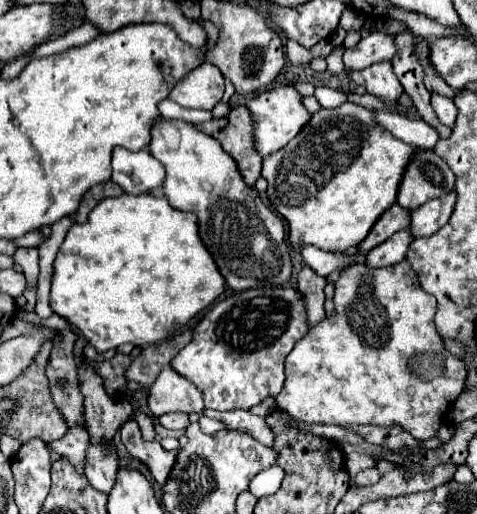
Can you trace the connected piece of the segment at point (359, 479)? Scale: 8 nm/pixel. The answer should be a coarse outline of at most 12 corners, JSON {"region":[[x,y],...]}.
{"region":[[375,468],[349,476],[349,486],[371,486],[381,478]]}

